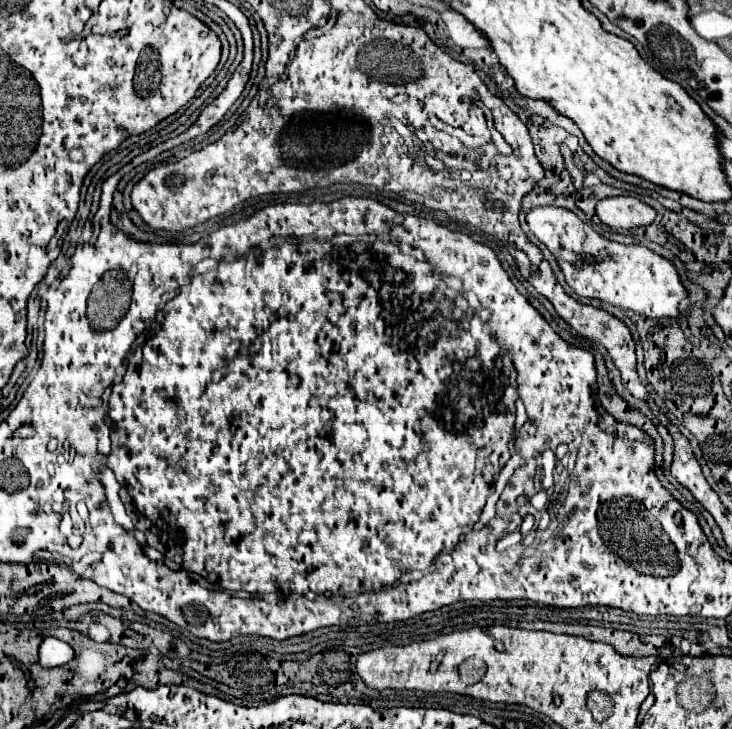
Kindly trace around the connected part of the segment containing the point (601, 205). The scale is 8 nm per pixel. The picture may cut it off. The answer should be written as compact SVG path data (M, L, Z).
M621 195L601 199L597 203L597 217L611 229L633 229L653 223L657 211L651 205L639 201L637 197Z

